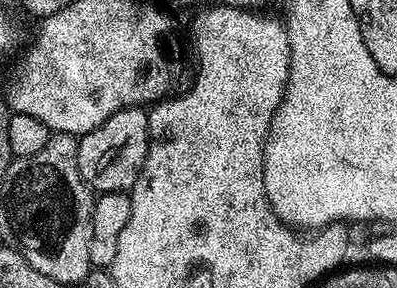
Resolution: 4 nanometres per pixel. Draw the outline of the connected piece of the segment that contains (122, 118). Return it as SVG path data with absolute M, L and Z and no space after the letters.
M144 107L124 108L107 122L103 122L95 130L85 133L77 141L77 153L79 154L79 170L86 184L94 193L103 192L129 192L135 182L140 178L141 173L145 171L145 159L149 153L149 114Z

